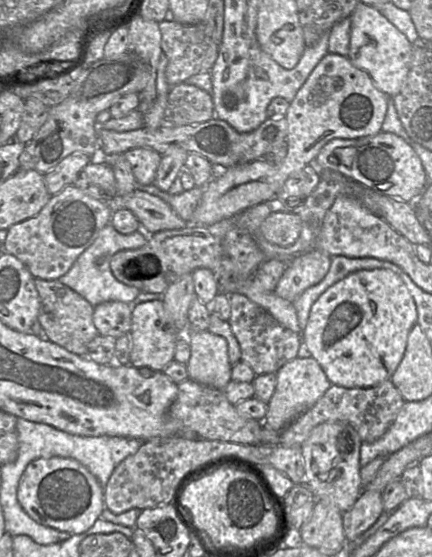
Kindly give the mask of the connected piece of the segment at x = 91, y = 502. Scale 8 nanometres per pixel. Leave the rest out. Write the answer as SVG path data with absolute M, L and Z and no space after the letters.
M39 458L29 463L21 476L17 498L36 522L71 535L91 528L105 508L104 489L94 475L71 458Z

